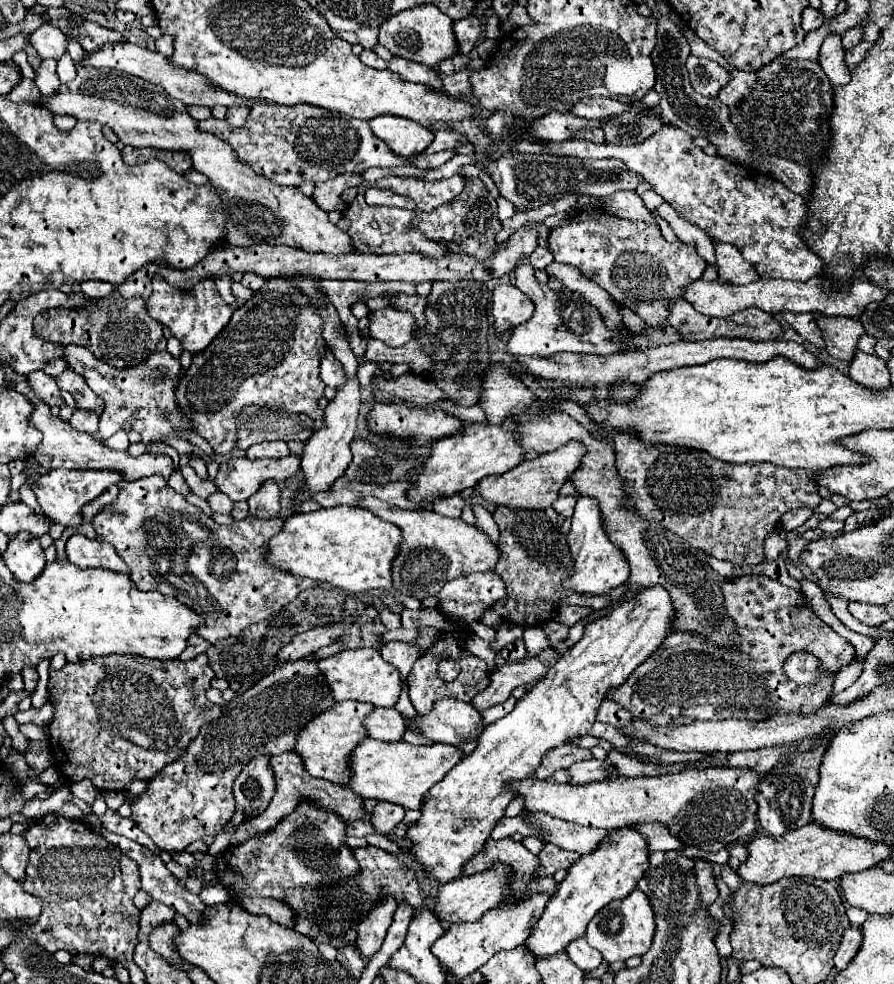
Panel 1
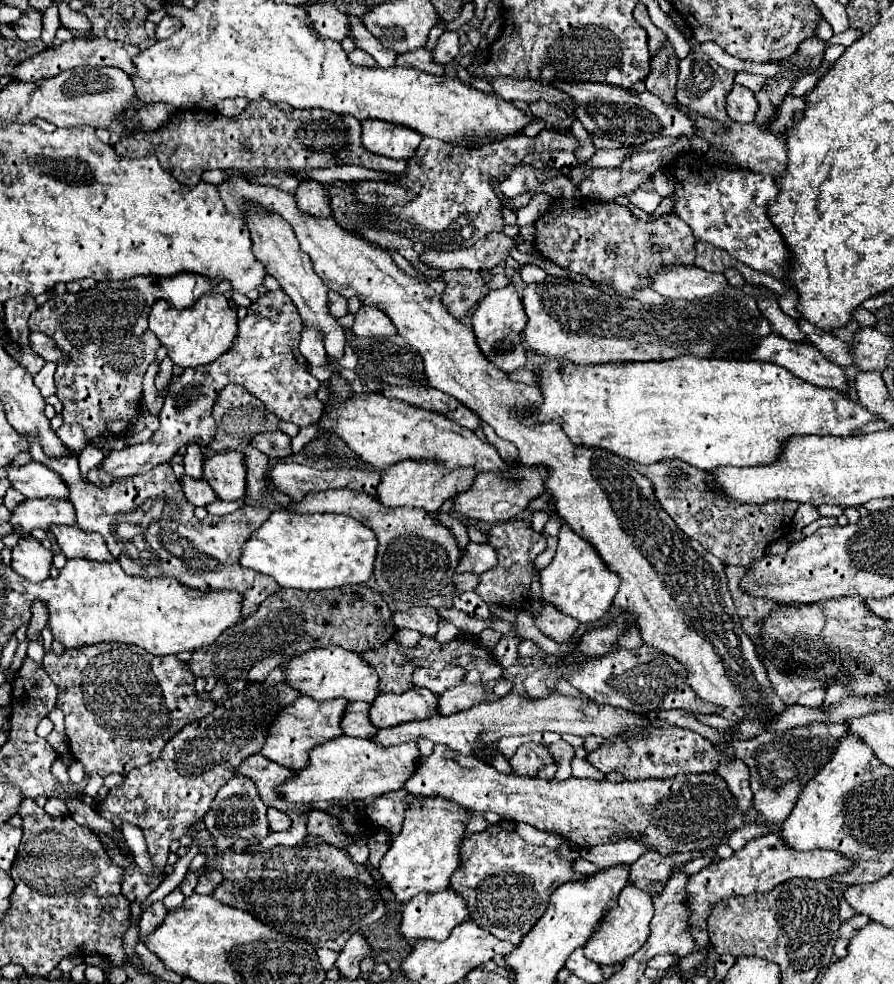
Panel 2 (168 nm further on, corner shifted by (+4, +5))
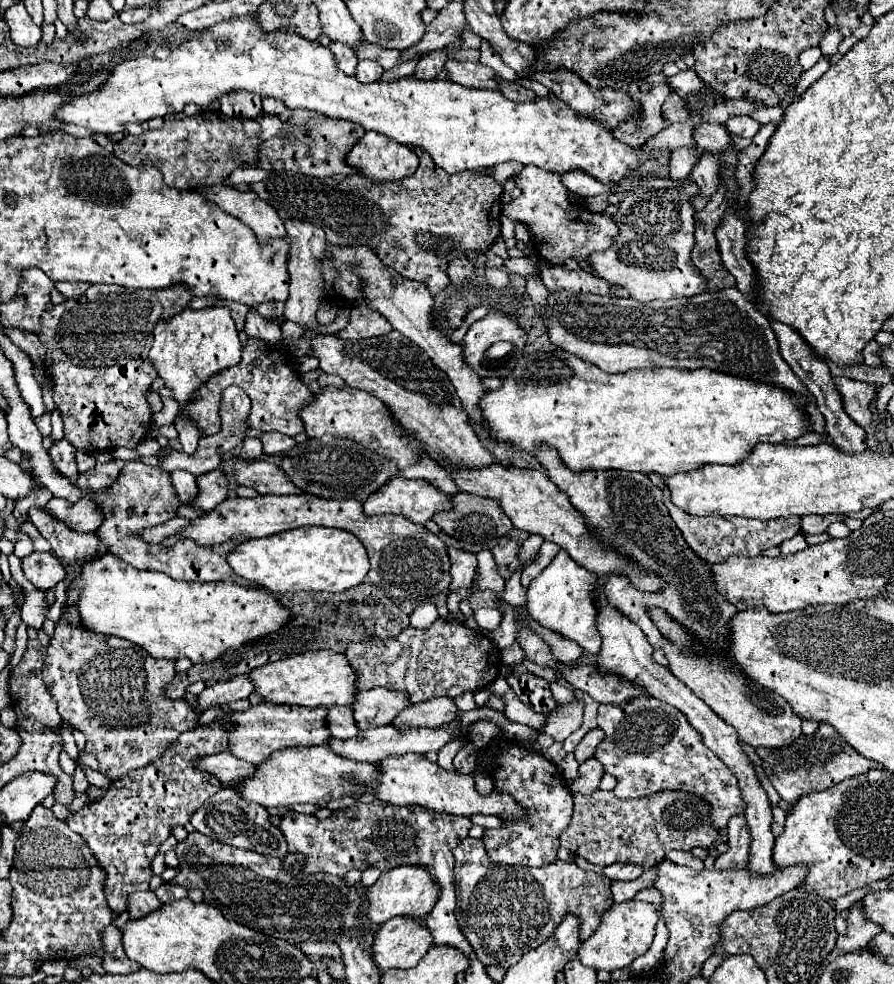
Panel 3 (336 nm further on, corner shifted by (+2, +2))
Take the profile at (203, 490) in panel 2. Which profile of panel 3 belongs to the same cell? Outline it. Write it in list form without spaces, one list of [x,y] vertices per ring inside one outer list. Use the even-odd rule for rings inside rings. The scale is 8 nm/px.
[[[172,471],[172,485],[176,487],[180,501],[186,505],[192,505],[200,491],[198,483],[196,483],[196,475],[192,475],[188,471]]]

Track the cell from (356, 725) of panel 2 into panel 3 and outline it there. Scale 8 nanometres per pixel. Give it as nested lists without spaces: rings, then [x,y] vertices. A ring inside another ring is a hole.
[[[330,707],[326,721],[332,737],[352,739],[358,735],[356,721],[352,719],[352,707]]]

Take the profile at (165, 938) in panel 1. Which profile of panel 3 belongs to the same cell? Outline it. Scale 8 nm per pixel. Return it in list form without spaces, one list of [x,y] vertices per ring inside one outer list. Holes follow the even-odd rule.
[[[144,891],[144,893],[136,893],[128,897],[128,913],[132,919],[142,919],[144,915],[150,915],[152,911],[160,909],[162,903],[158,901],[158,897],[154,895],[154,891]]]

